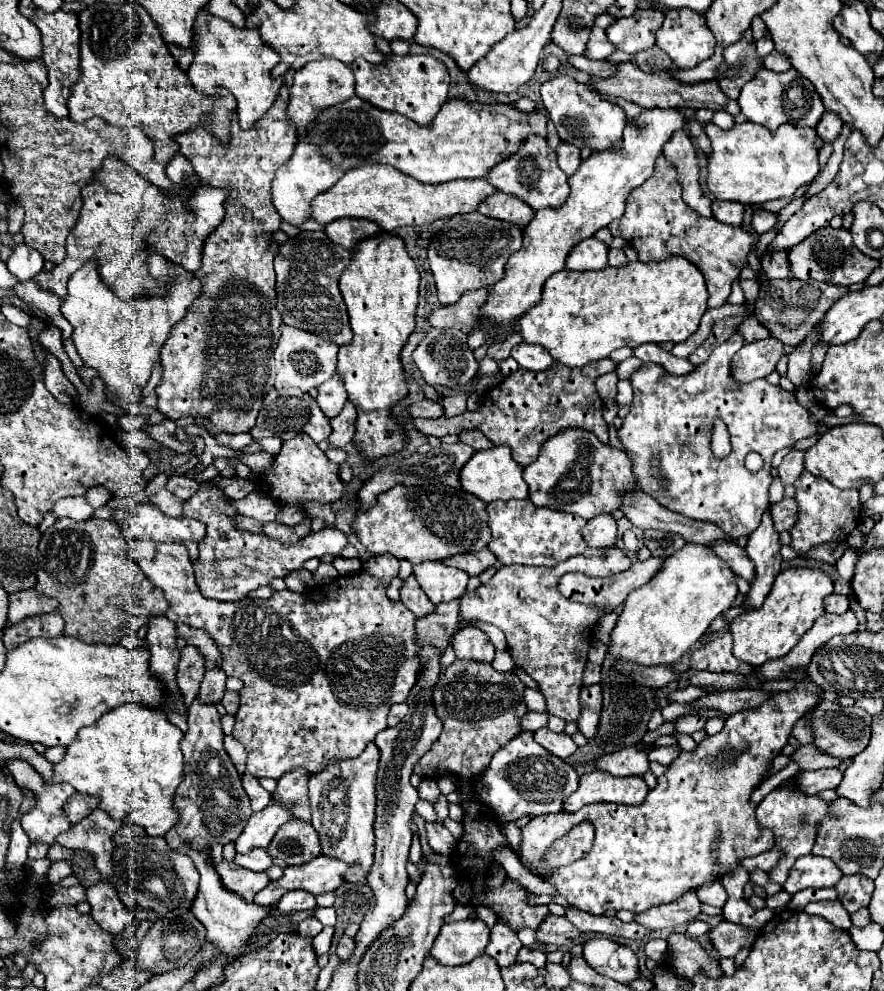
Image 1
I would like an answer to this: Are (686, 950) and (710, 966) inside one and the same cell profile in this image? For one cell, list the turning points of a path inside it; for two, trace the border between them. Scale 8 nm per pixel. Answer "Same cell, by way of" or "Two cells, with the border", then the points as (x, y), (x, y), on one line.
Same cell, by way of (698, 958)

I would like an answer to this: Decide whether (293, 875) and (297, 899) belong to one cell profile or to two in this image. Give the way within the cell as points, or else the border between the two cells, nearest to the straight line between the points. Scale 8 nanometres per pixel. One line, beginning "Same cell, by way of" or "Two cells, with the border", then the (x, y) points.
Two cells, with the border (275, 908), (280, 898), (292, 890), (305, 890), (316, 897)

